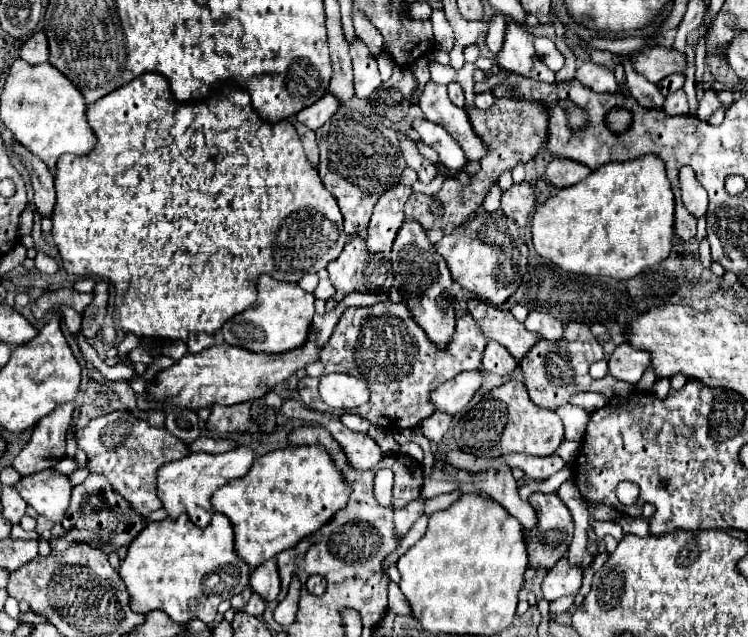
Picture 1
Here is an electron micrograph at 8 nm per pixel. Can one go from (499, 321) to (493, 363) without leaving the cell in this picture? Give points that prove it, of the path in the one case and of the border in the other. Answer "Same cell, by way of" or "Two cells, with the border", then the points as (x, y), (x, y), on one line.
Two cells, with the border (487, 340), (501, 343), (508, 349), (511, 356), (515, 357), (515, 360), (519, 362)

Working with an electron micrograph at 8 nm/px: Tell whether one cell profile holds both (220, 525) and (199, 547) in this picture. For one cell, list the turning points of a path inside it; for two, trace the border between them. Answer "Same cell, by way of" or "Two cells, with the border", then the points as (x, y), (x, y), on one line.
Same cell, by way of (208, 535)

